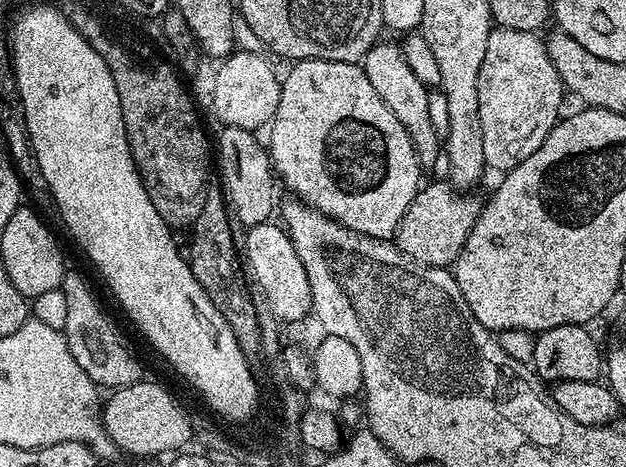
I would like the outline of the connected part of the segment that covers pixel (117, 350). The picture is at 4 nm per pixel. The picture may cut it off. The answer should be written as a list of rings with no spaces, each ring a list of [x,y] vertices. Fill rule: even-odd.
[[[68,270],[64,274],[61,290],[65,293],[63,335],[68,341],[70,352],[73,353],[73,361],[77,361],[81,369],[85,369],[96,388],[132,387],[134,383],[140,382],[139,363],[135,360],[134,353],[127,348],[118,325],[107,316],[106,309],[91,292],[90,285],[77,272]]]

